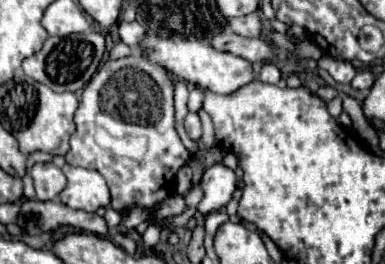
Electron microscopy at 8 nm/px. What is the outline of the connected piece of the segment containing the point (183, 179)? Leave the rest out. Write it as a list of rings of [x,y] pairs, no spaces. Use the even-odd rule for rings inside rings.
[[[184,164],[176,174],[176,192],[186,194],[192,188],[192,168],[190,164]]]

